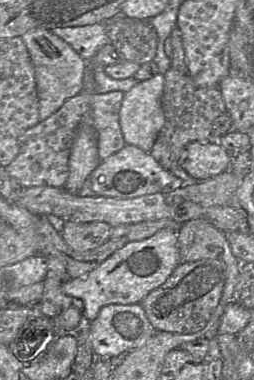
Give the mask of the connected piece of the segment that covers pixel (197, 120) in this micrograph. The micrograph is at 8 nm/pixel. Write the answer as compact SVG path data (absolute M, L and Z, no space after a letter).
M171 67L164 74L162 109L164 126L159 132L150 154L164 168L179 161L182 149L194 141L207 141L212 138L213 121L226 111L225 101L218 87L198 85L189 74L182 74Z

